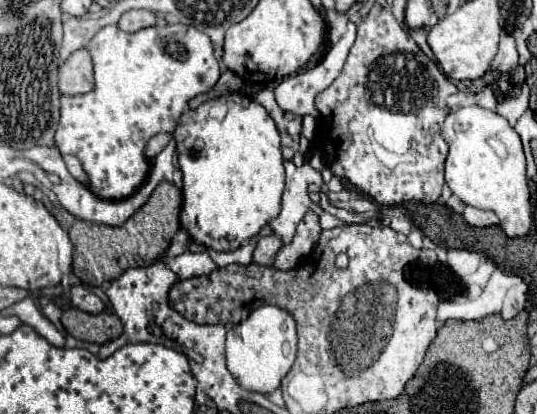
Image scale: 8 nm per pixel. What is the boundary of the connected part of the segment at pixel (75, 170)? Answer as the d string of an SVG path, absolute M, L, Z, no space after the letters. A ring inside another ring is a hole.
M66 155L64 163L66 163L66 167L68 167L68 171L70 171L70 175L72 175L74 179L78 179L78 181L84 183L84 185L88 185L88 175L84 173L84 169L82 169L82 165L80 165L80 161L78 161L76 157Z

